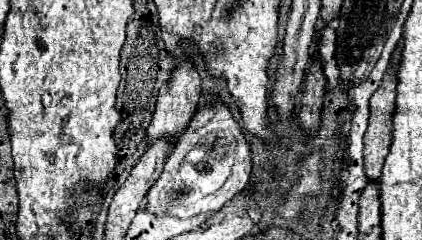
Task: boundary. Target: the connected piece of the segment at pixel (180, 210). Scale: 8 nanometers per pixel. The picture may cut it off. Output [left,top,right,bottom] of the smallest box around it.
[147,100,251,218]

